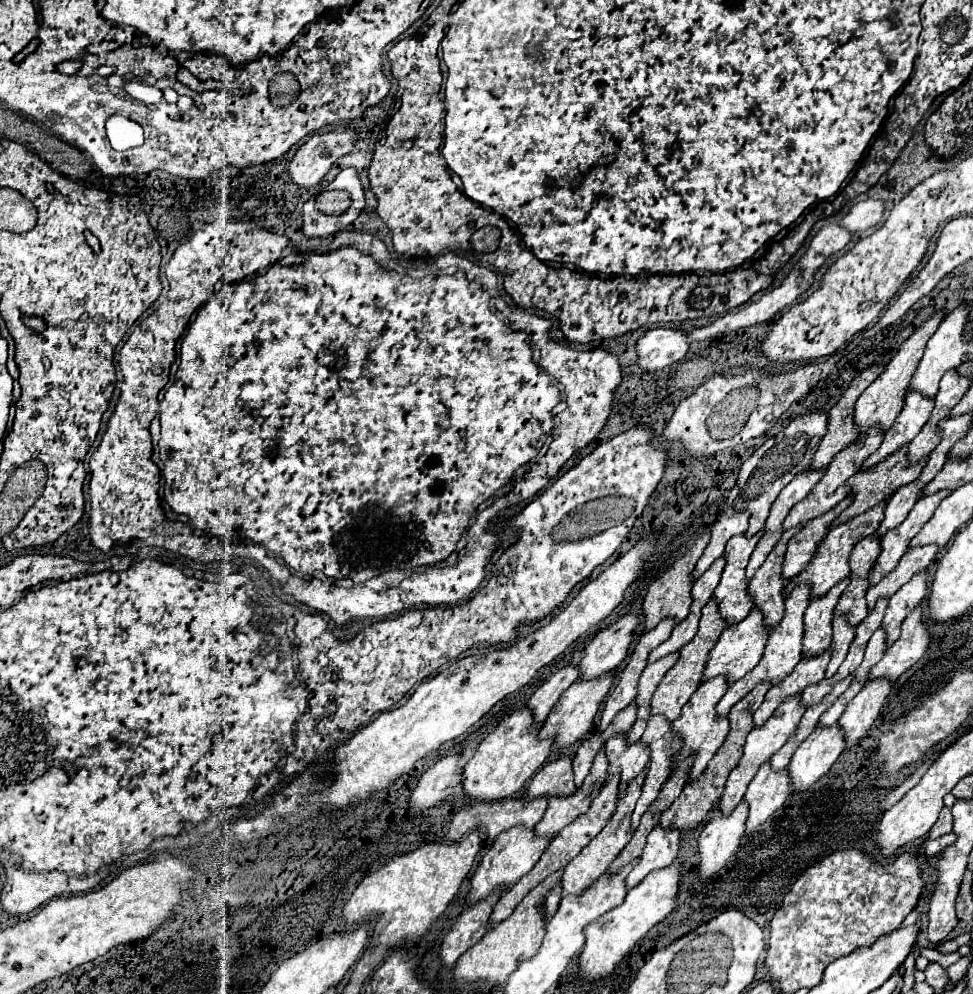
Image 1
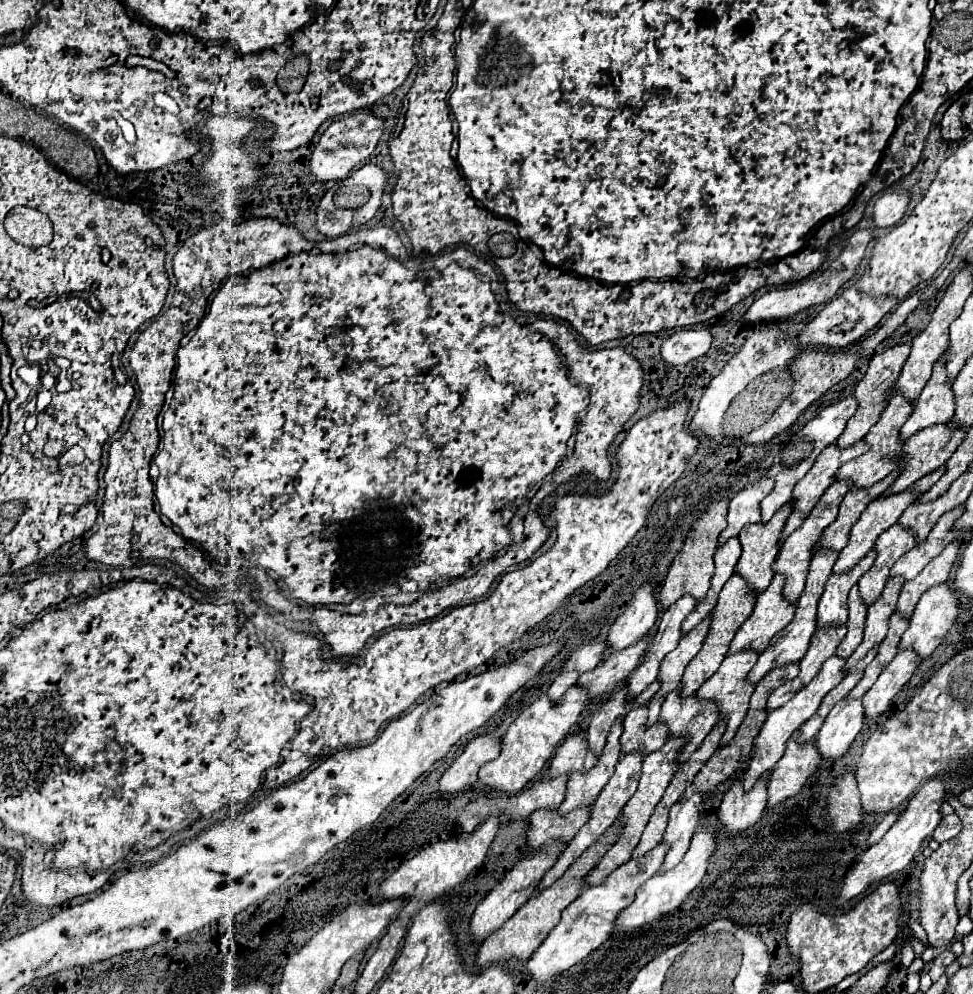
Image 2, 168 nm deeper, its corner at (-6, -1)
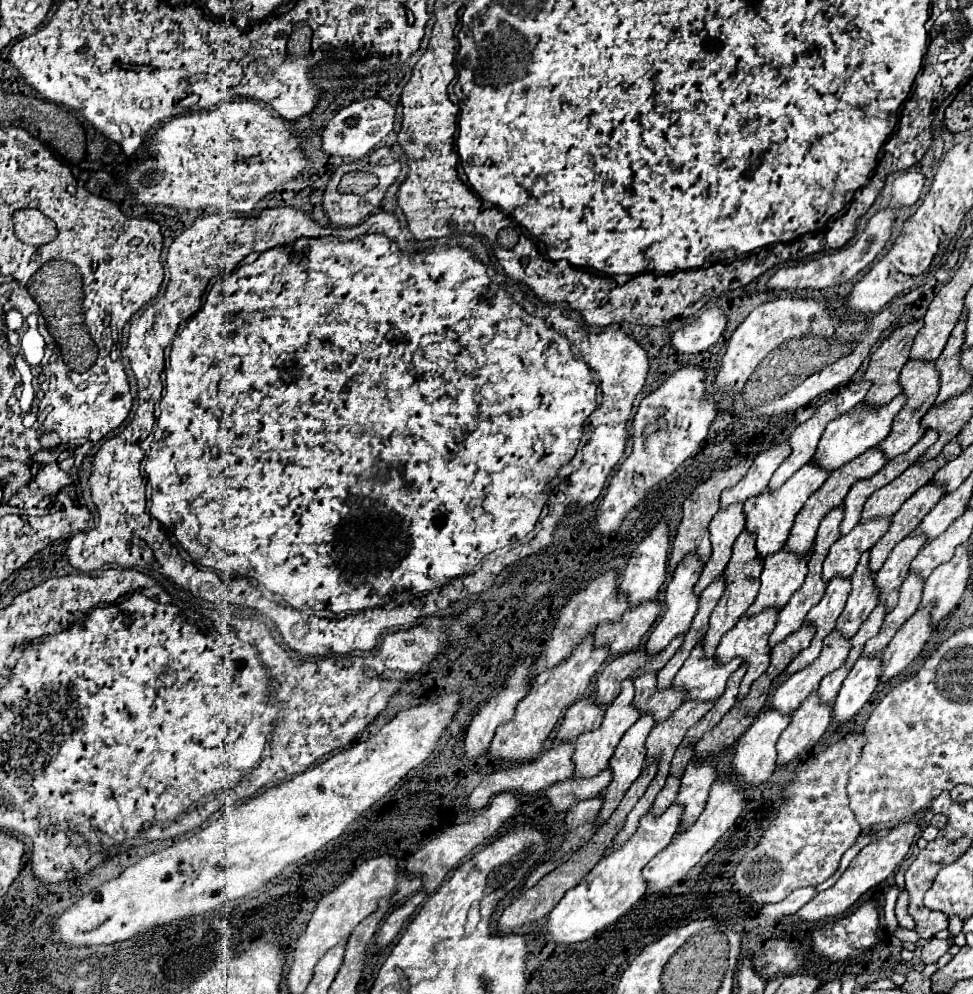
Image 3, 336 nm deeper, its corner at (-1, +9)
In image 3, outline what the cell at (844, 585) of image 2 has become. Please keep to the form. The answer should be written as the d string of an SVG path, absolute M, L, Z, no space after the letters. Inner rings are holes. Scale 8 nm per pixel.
M876 518L876 520L868 520L864 524L858 524L852 532L848 532L846 536L840 536L832 544L832 548L824 560L822 580L828 582L828 580L832 580L832 576L850 578L862 552L870 550L886 534L888 524L890 524L890 518Z

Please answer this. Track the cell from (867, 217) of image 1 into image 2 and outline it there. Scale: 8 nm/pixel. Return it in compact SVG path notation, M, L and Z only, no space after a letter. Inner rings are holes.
M887 192L875 202L875 214L873 220L879 228L895 226L907 212L909 206L909 194L899 194L899 192Z

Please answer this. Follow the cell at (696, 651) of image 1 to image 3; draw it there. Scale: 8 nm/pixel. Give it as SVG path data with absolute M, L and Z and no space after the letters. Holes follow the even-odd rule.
M742 532L732 548L732 558L724 570L724 580L726 580L726 590L718 602L718 606L714 608L712 616L710 616L710 626L708 632L702 638L702 648L704 648L704 658L714 656L720 638L740 620L740 616L748 610L748 606L754 602L758 588L760 588L760 572L762 572L762 560L758 560L756 556L756 548L754 548L754 538L748 532Z

